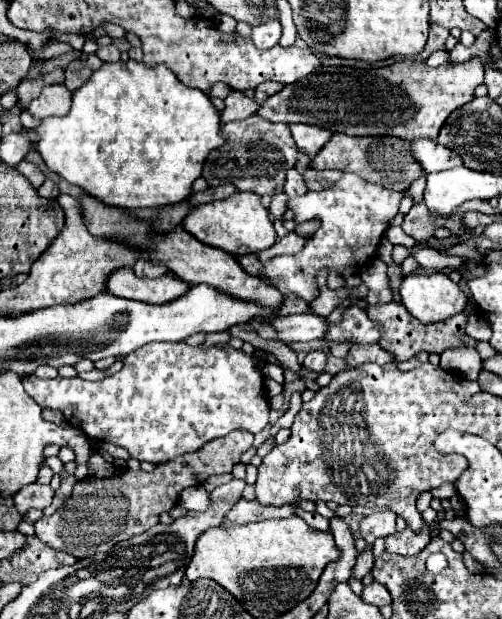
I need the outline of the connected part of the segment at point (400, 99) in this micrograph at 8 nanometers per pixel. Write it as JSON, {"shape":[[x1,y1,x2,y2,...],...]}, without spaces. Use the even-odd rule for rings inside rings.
{"shape":[[400,60,384,68,348,68,348,66,320,66,316,72,308,74,296,84,286,84,278,94,264,100,258,108,258,116,270,122,284,124,314,124,330,132,344,132,348,136,396,136,402,140,436,138,444,120,460,106,474,100,474,90,484,82,484,64,480,60,468,60,462,64,442,64,438,68,428,66,418,60]]}

